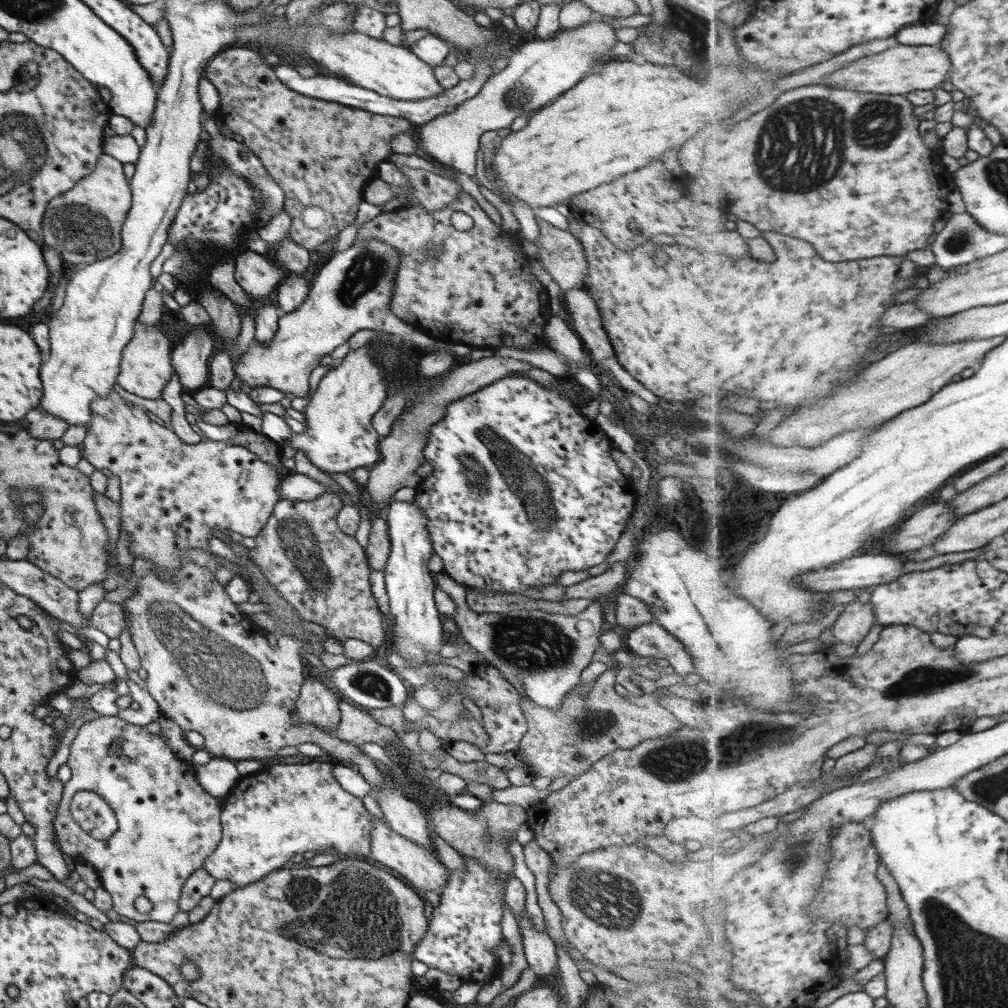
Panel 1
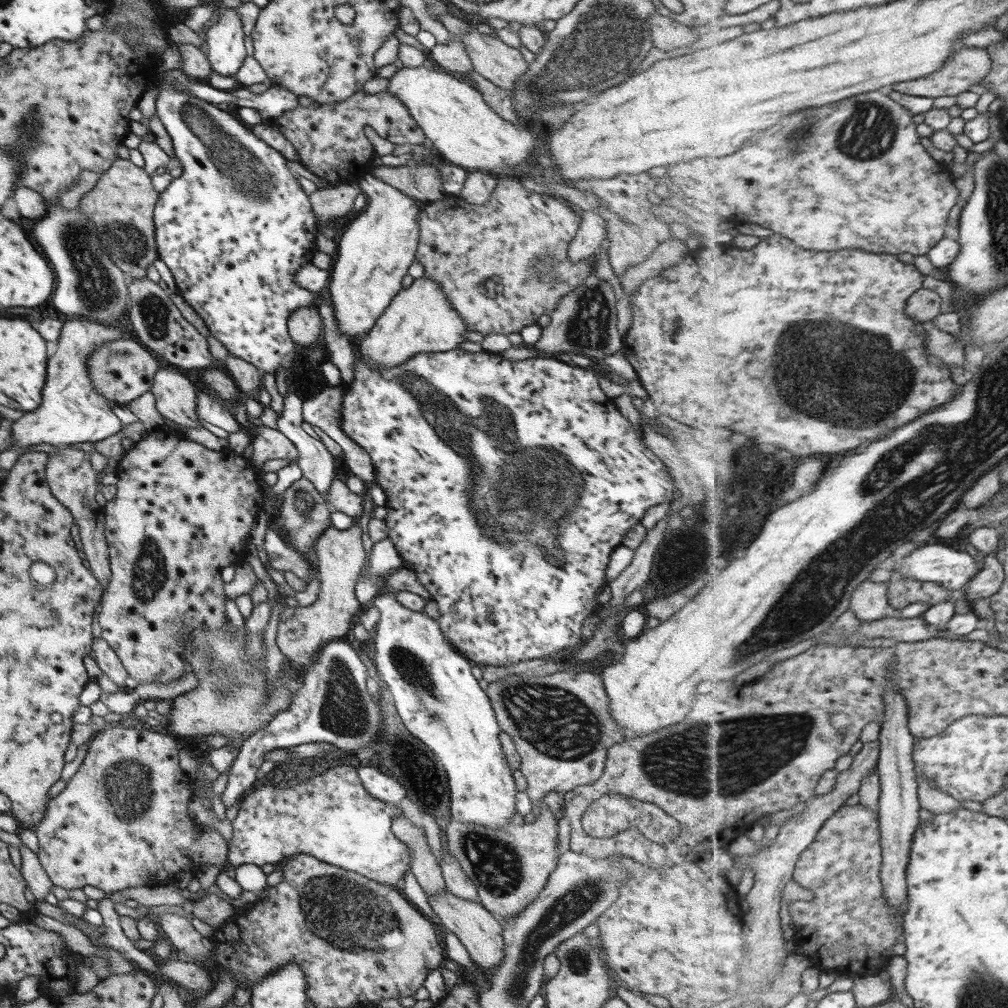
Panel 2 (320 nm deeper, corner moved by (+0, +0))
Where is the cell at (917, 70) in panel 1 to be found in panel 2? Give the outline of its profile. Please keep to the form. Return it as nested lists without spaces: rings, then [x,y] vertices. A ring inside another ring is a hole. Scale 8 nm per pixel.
[[[964,47],[957,49],[957,53],[946,63],[942,71],[938,74],[930,75],[930,78],[922,78],[914,82],[906,82],[906,84],[898,84],[894,86],[894,90],[903,92],[904,94],[912,94],[925,96],[928,98],[942,98],[944,96],[960,96],[964,92],[978,89],[989,78],[994,67],[994,61],[989,50],[979,47]]]

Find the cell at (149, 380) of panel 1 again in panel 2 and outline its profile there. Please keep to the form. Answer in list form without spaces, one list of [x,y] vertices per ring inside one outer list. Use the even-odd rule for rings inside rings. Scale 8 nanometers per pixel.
[[[161,363],[157,374],[154,375],[154,382],[150,392],[155,396],[155,405],[158,412],[170,421],[188,428],[200,428],[197,415],[197,388],[176,367],[168,367],[168,364]]]

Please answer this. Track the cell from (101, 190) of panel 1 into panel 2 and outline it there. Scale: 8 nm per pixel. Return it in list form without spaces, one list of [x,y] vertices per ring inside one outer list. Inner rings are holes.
[[[118,157],[112,166],[102,173],[96,186],[83,195],[79,206],[83,213],[87,214],[87,220],[92,221],[100,230],[100,236],[104,242],[105,251],[116,263],[120,270],[123,270],[130,279],[146,278],[148,266],[159,258],[158,245],[155,239],[155,222],[153,219],[154,209],[159,199],[159,192],[152,184],[151,175],[144,168],[138,167],[127,159]]]

